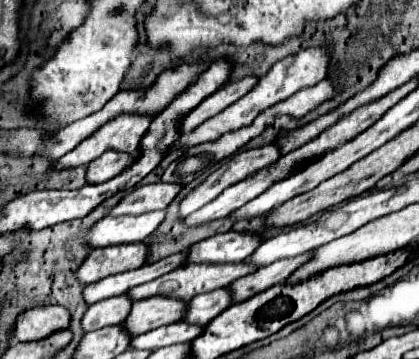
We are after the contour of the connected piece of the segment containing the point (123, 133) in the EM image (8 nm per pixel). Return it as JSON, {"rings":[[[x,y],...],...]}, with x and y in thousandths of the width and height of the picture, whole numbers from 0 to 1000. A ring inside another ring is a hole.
{"rings":[[[294,315],[232,359],[217,382],[193,393],[169,426],[146,437],[126,454],[131,471],[165,471],[165,465],[203,465],[222,443],[241,437],[251,421],[289,421],[289,426],[322,426],[322,415],[337,398],[337,382],[346,376],[346,359],[356,359],[365,326],[360,320],[322,320],[322,315]]]}

